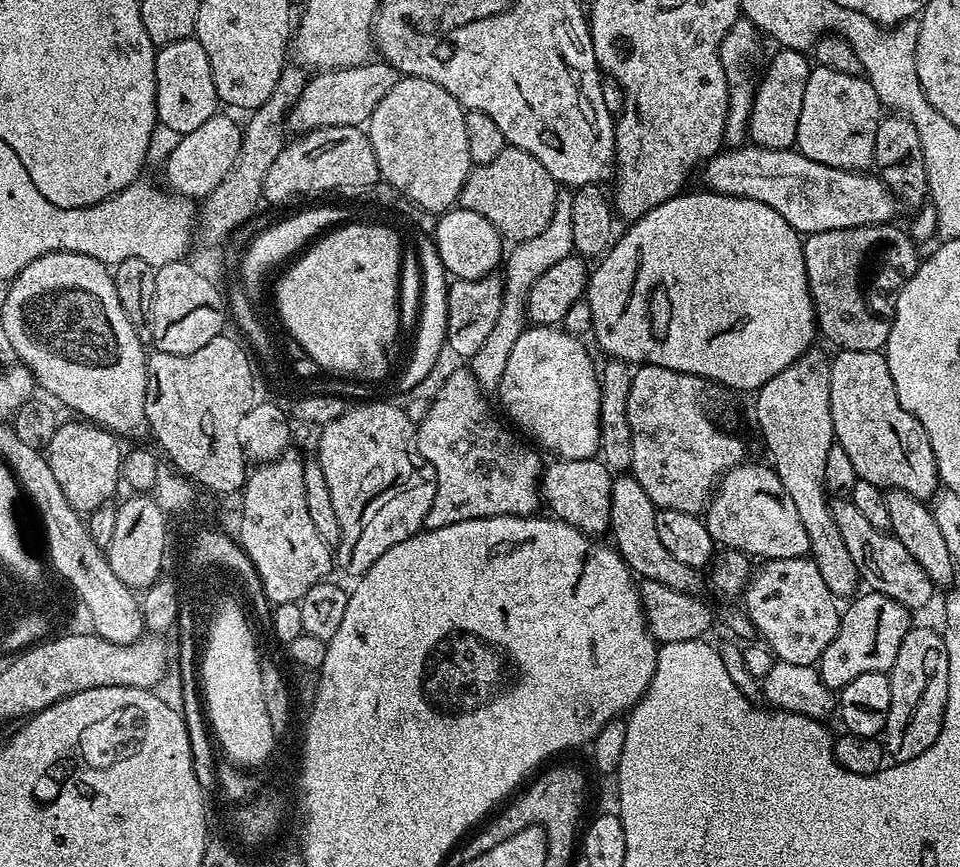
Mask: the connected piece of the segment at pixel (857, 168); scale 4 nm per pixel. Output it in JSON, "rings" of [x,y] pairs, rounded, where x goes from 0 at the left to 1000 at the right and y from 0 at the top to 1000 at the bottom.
{"rings":[[[847,77],[844,90],[840,90],[840,108],[835,108],[835,133],[831,136],[831,155],[828,170],[840,182],[856,187],[860,191],[876,194],[882,198],[898,198],[910,189],[910,159],[919,137],[919,121],[910,99],[900,88],[877,85],[877,81]]]}

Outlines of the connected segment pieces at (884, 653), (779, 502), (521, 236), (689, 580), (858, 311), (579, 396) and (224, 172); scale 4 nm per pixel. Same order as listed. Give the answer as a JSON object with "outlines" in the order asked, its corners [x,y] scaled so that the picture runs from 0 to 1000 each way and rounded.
{"outlines":[[[[907,681],[898,683],[886,693],[889,697],[883,702],[880,700],[876,705],[873,731],[869,731],[869,740],[860,745],[852,762],[856,787],[868,796],[879,794],[898,777],[928,775],[940,738],[952,720],[952,715],[946,712],[949,710],[947,702],[931,694],[931,690],[923,690],[923,685]]],[[[776,533],[754,546],[731,592],[731,599],[747,629],[764,637],[773,637],[780,644],[792,641],[793,647],[798,647],[831,644],[844,638],[844,621],[840,621],[840,609],[835,607],[835,597],[831,597],[831,587],[827,585],[823,570],[819,570],[808,543],[799,534]]],[[[527,168],[515,187],[493,193],[481,215],[477,235],[485,242],[494,242],[494,247],[502,247],[526,278],[533,277],[532,280],[539,283],[560,275],[560,270],[573,261],[580,220],[579,206],[560,182],[548,178],[543,171]]],[[[643,548],[638,556],[638,582],[635,584],[638,602],[635,618],[639,618],[636,622],[640,624],[642,636],[664,666],[690,671],[690,676],[698,676],[700,681],[707,683],[728,684],[730,682],[728,678],[735,674],[734,666],[732,669],[729,666],[732,663],[726,656],[706,648],[706,644],[702,644],[696,638],[694,630],[690,630],[683,610],[684,589],[683,581],[677,579],[677,570],[669,565],[661,549]]],[[[929,256],[907,258],[881,265],[843,268],[836,273],[840,321],[850,359],[850,377],[853,386],[858,386],[868,397],[868,403],[915,406],[924,397],[933,361],[933,341],[942,326],[952,317],[960,299],[959,292],[954,292],[955,278],[943,264],[941,268],[933,261]]],[[[576,375],[549,377],[531,404],[530,416],[517,452],[534,486],[531,487],[559,516],[575,521],[574,525],[582,529],[614,531],[622,525],[625,513],[624,433],[607,397],[588,381]]],[[[226,131],[215,136],[215,141],[206,145],[206,150],[191,153],[185,168],[181,168],[179,176],[170,186],[172,208],[170,211],[184,226],[197,228],[218,226],[229,213],[231,205],[240,201],[250,176],[253,159],[251,144],[249,142],[246,144],[240,135]]]]}

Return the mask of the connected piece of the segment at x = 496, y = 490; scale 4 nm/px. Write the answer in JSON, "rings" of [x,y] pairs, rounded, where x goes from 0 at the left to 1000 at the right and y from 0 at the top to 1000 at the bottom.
{"rings":[[[482,422],[465,436],[435,487],[433,518],[452,537],[454,548],[452,579],[442,609],[516,595],[552,595],[564,589],[564,522],[532,493],[524,494],[507,460],[496,433]]]}

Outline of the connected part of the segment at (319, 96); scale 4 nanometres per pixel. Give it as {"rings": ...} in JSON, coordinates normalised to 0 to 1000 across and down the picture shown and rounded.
{"rings":[[[399,72],[374,74],[368,78],[353,78],[343,83],[329,83],[318,96],[310,118],[306,118],[304,128],[300,130],[299,146],[308,155],[325,152],[328,148],[340,145],[372,145],[382,144],[390,131],[390,122],[402,113],[403,106],[410,100],[415,90],[411,78]]]}

